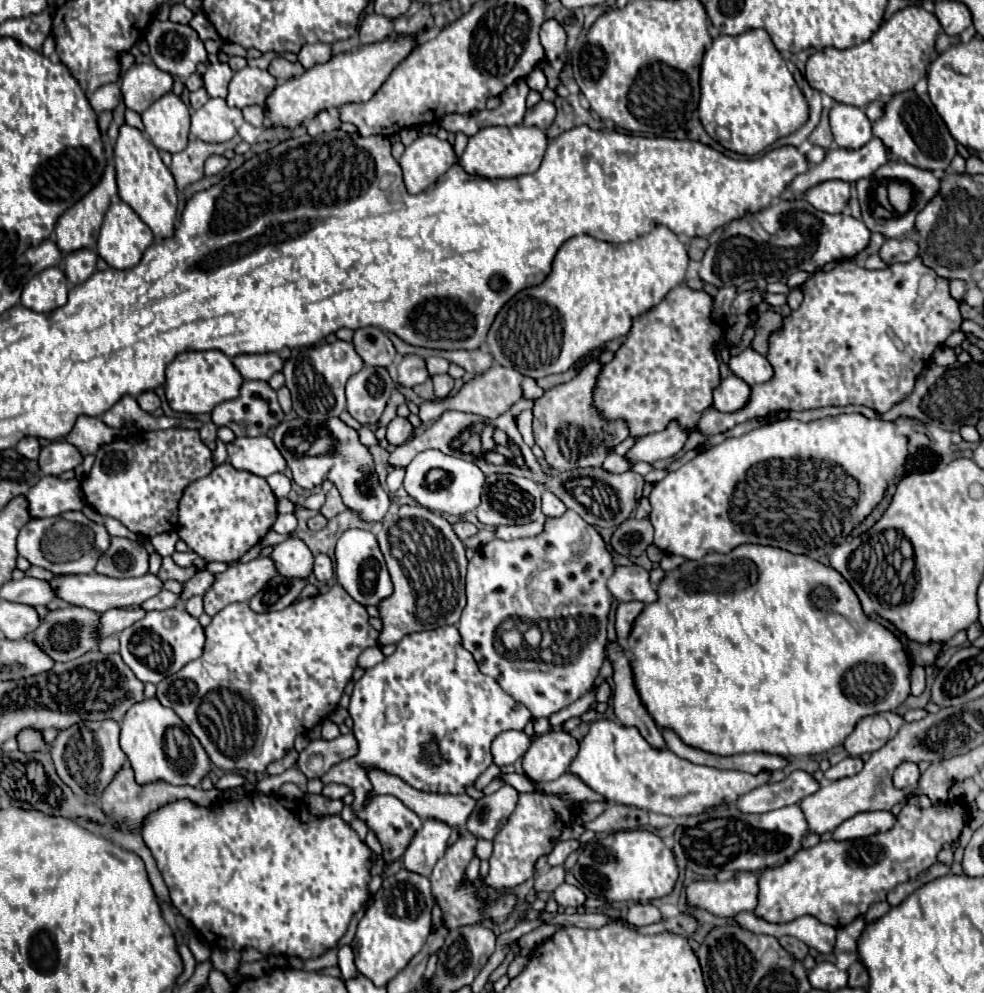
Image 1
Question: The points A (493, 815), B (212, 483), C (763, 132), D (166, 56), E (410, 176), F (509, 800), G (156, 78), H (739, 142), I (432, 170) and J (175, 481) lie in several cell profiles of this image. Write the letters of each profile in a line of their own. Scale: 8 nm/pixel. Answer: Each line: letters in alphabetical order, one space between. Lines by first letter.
A F
B
C H
D
E I
G
J

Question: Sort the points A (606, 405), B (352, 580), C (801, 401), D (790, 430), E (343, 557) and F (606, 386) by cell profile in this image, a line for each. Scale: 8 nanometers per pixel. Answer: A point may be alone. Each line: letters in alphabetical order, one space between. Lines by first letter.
A F
B E
C
D

